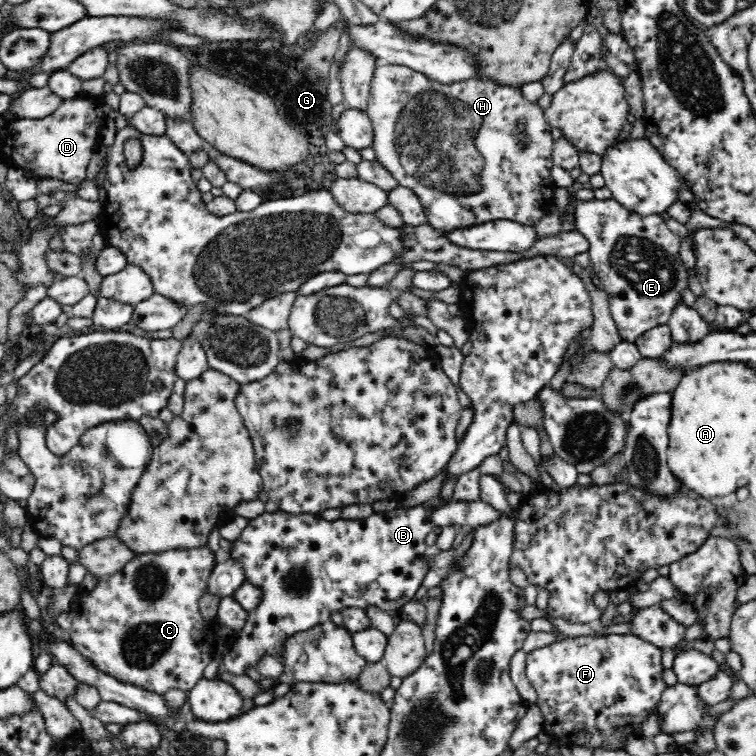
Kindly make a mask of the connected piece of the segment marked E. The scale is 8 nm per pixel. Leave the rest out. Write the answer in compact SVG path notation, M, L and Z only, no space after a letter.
M571 199L574 206L576 228L590 243L590 265L598 275L608 300L610 315L614 319L620 339L634 343L644 332L666 325L674 306L682 299L682 293L689 288L686 266L680 258L680 238L674 234L662 219L661 214L638 215L622 206L616 199L583 201Z

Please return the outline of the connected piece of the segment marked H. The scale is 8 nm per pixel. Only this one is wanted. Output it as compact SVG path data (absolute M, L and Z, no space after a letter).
M379 63L374 68L374 76L371 82L371 89L370 89L370 98L369 103L367 104L367 109L365 110L367 115L370 117L372 126L373 126L373 143L371 147L374 149L375 152L375 160L378 161L390 174L399 182L400 186L404 186L406 188L410 188L410 190L414 191L414 194L418 196L420 202L423 206L423 211L426 215L427 222L432 225L437 231L442 232L452 232L454 229L462 229L468 228L469 226L484 224L488 221L493 220L514 220L514 222L534 226L538 224L538 221L549 212L550 208L554 206L554 190L556 190L557 186L554 183L552 177L550 177L550 169L554 166L554 161L552 160L552 151L553 151L553 144L554 140L552 139L552 135L550 135L551 126L548 124L546 117L544 117L544 109L542 109L538 103L530 102L522 95L522 91L520 87L514 87L514 85L502 85L492 79L482 79L478 80L477 78L468 78L468 80L462 80L462 82L454 82L454 84L440 84L434 80L430 80L426 75L422 74L421 72L416 72L407 66L400 66L397 64L385 64Z

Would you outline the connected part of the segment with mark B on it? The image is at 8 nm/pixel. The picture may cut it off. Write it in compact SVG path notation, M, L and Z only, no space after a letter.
M418 504L412 507L388 505L382 512L371 514L365 519L328 521L315 513L290 514L283 510L263 512L248 521L240 538L233 542L229 554L232 560L244 569L245 581L262 589L262 600L248 613L247 621L237 632L235 641L228 644L228 650L221 661L221 671L244 676L250 666L258 666L260 658L271 654L282 659L284 640L298 632L324 624L332 612L344 608L377 606L384 612L398 617L403 606L414 598L424 576L430 570L429 548L424 541L432 532L433 509Z

